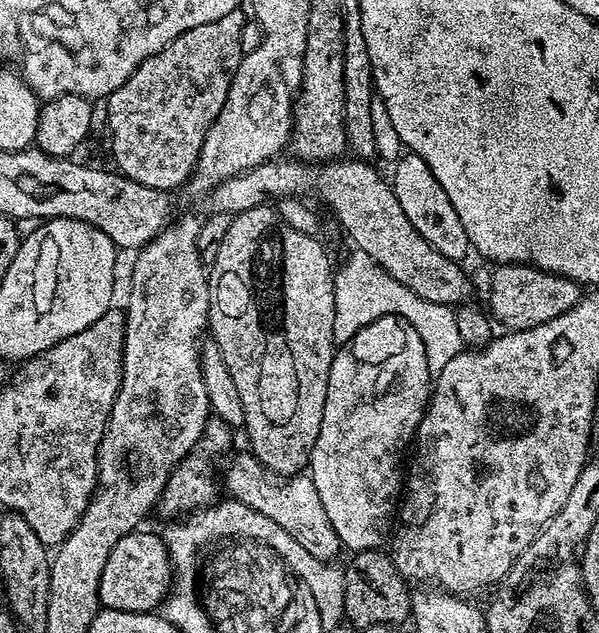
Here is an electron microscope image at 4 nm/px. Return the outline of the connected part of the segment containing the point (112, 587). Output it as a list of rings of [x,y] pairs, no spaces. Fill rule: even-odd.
[[[137,530],[118,538],[100,575],[100,602],[104,608],[123,612],[152,612],[167,600],[174,573],[163,535]]]

